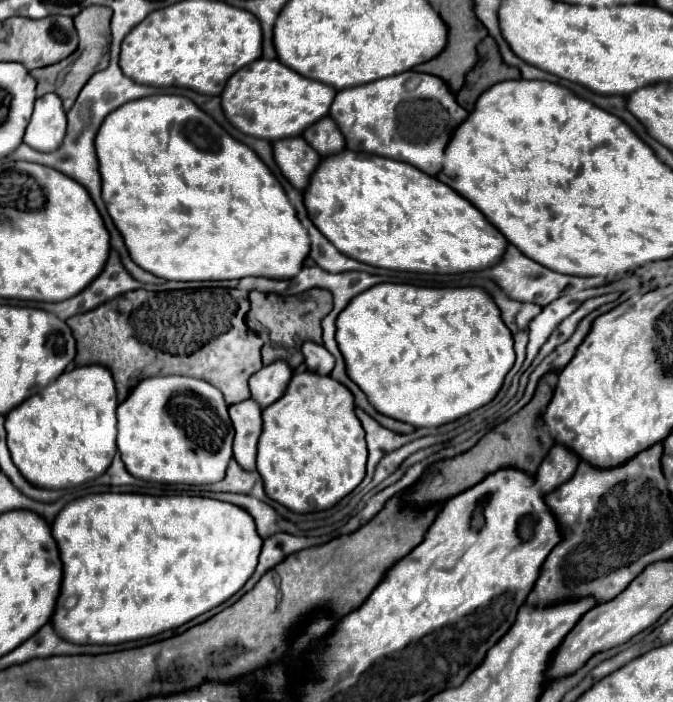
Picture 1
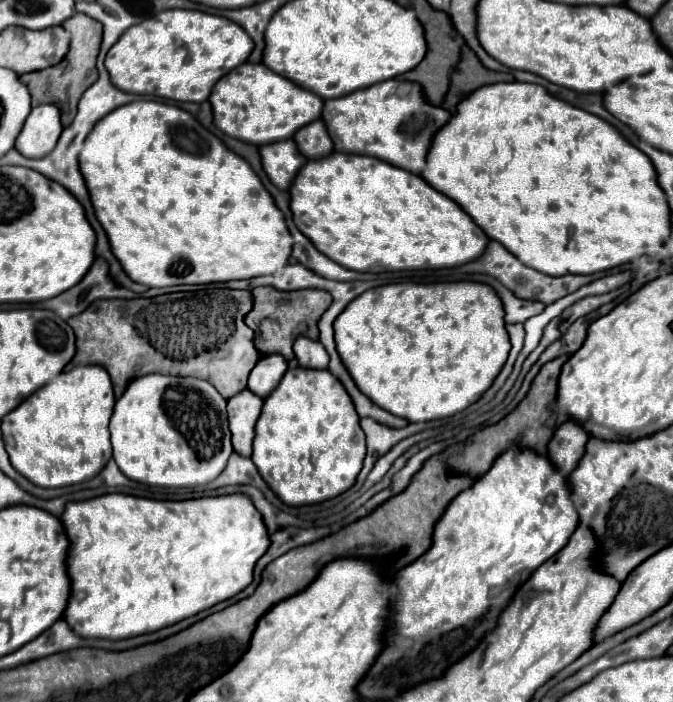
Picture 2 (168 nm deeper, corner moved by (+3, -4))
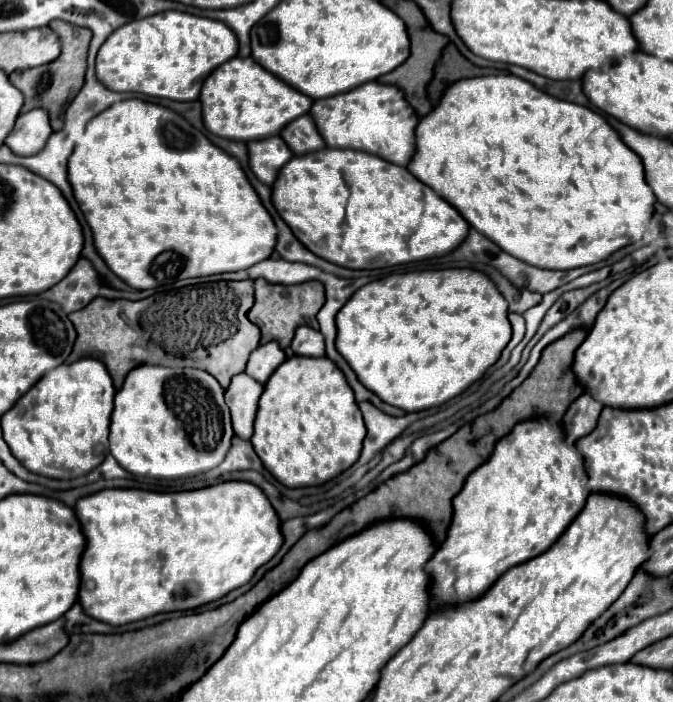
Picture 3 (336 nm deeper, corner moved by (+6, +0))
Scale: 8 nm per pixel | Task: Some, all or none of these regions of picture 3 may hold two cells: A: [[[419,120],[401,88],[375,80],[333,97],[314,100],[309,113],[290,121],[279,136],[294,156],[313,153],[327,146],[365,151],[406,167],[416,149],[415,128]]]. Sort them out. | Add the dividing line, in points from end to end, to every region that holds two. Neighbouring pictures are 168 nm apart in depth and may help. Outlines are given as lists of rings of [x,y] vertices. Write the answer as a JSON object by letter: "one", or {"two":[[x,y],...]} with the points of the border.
{"A":{"two":[[308,113],[316,129],[326,145]]}}

